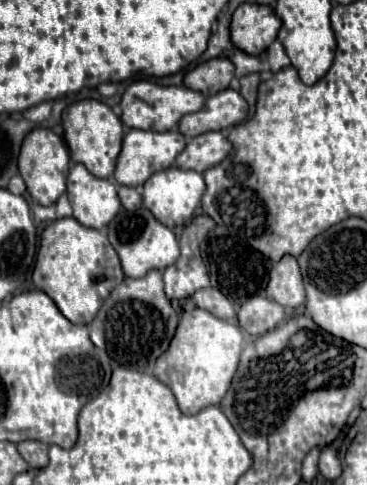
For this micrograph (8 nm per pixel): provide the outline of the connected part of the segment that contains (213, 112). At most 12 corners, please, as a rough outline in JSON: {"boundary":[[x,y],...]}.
{"boundary":[[239,91],[211,95],[205,109],[179,121],[191,139],[207,131],[223,131],[249,113]]}

